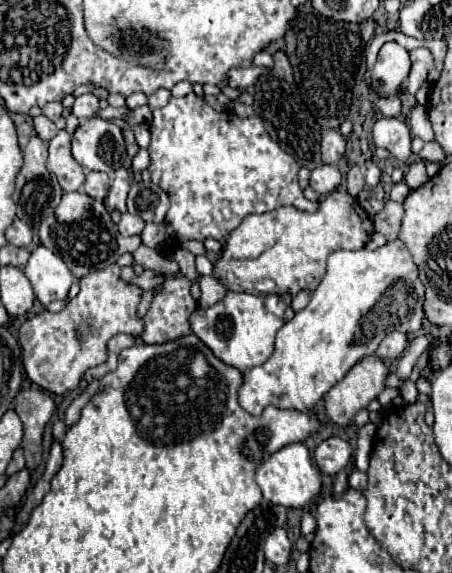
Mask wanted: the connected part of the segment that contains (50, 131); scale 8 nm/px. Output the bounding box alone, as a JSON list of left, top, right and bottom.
[33,115,57,141]

